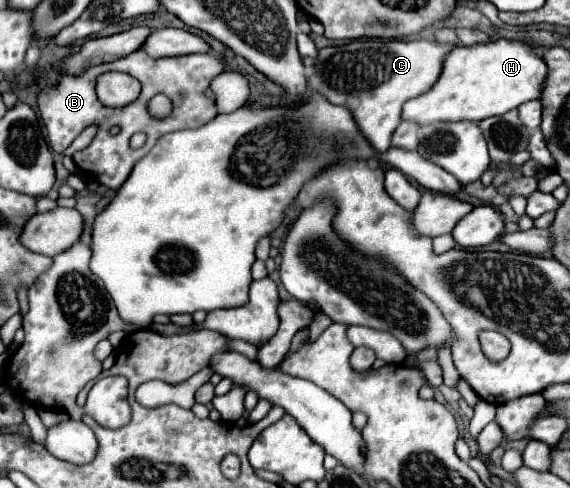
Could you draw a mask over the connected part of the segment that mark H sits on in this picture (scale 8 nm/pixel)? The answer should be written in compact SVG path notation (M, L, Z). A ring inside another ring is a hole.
M491 39L471 47L455 47L445 57L443 71L435 87L403 105L403 119L429 125L435 121L481 121L493 115L503 115L521 103L539 99L547 79L547 65L537 47L525 41Z

